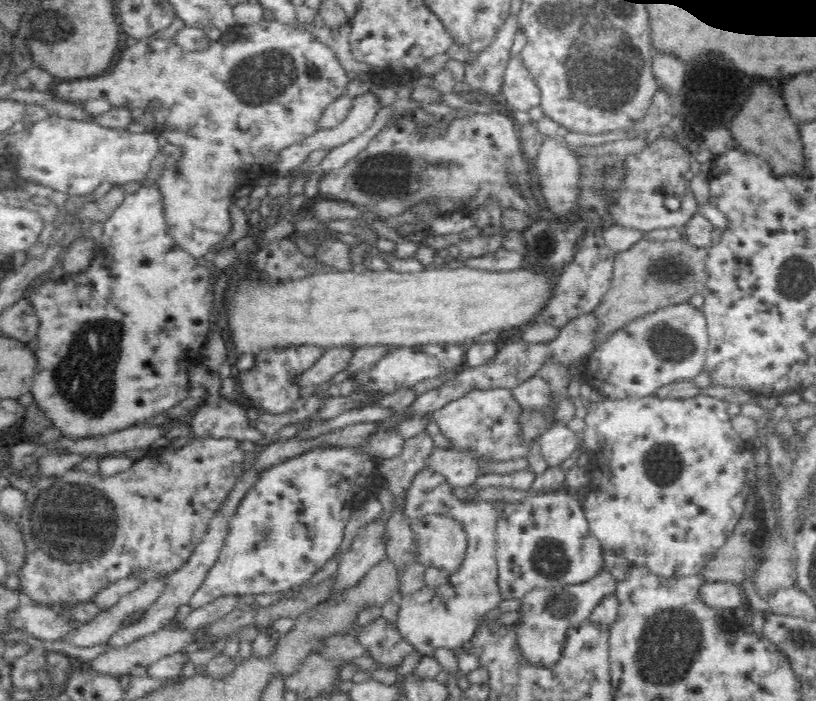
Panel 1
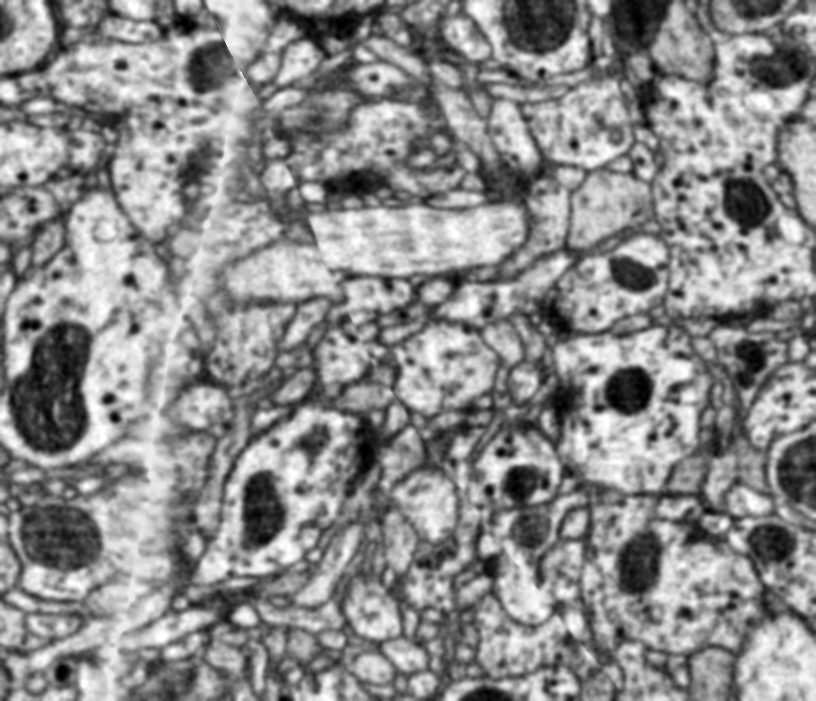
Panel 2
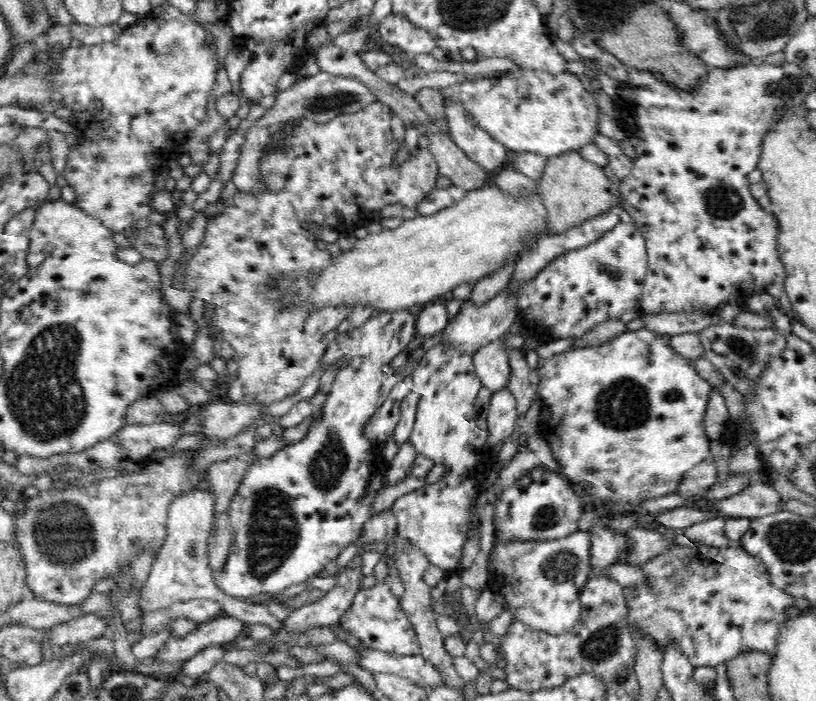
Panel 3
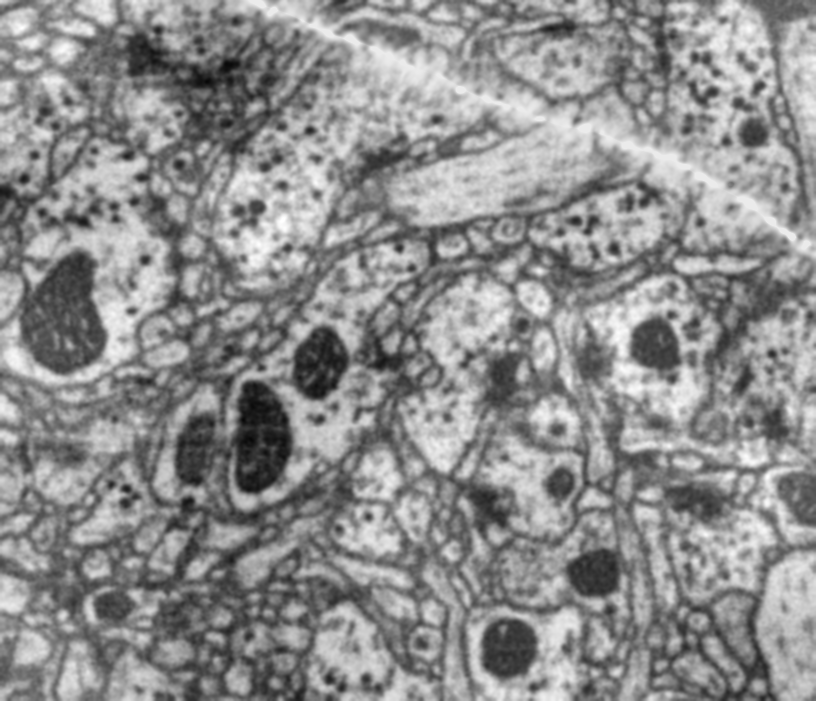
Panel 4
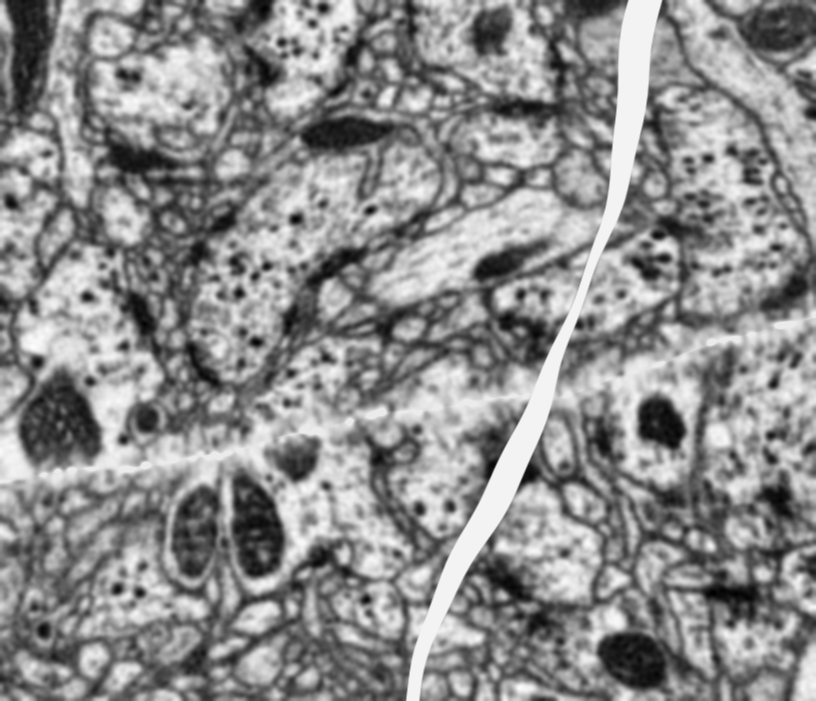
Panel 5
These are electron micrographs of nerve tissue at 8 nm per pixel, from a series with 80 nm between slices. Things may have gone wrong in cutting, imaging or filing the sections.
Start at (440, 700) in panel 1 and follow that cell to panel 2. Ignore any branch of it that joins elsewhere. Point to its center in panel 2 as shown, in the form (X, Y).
(407, 657)

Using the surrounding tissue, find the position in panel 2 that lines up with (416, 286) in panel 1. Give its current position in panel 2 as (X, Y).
(362, 223)

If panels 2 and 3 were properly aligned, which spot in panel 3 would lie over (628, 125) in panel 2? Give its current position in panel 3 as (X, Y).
(598, 122)

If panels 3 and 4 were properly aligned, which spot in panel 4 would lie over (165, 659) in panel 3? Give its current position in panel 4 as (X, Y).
(158, 572)

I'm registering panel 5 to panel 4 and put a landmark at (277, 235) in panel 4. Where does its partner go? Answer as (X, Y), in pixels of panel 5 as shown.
(241, 335)

